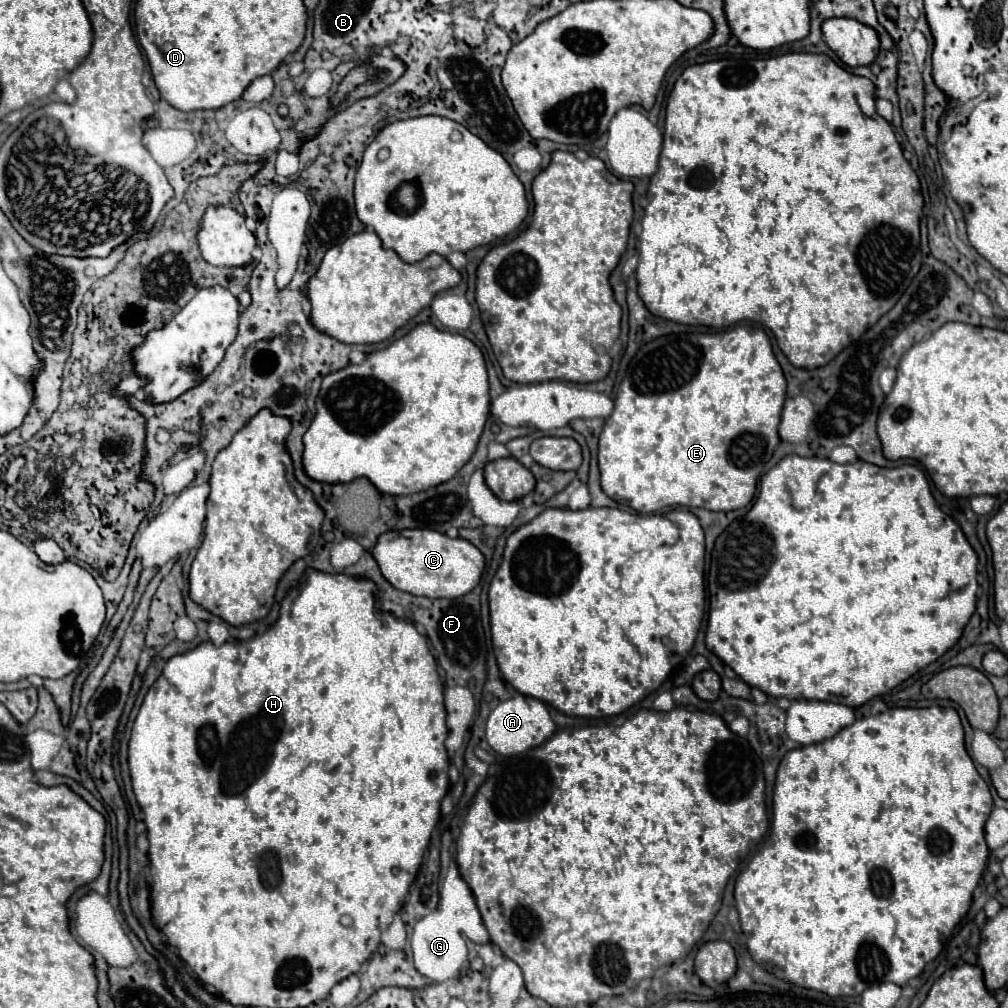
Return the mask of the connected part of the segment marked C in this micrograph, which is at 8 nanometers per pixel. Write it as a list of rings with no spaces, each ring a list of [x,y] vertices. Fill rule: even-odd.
[[[402,529],[380,535],[372,549],[382,575],[400,591],[424,597],[456,599],[470,593],[484,571],[484,555],[466,539],[450,539],[432,529]]]

